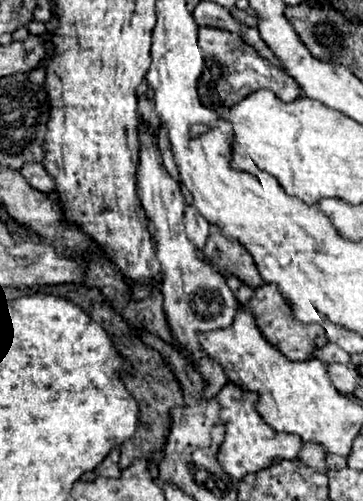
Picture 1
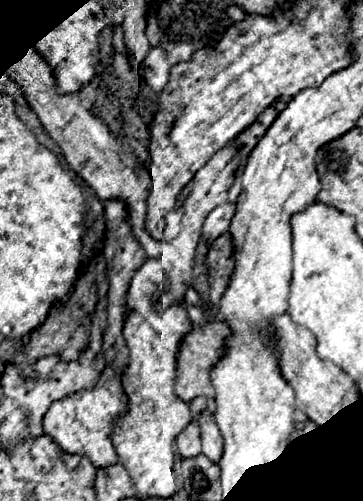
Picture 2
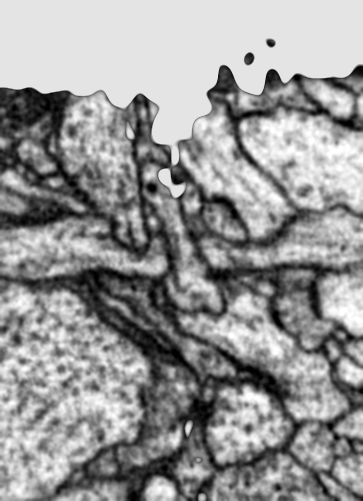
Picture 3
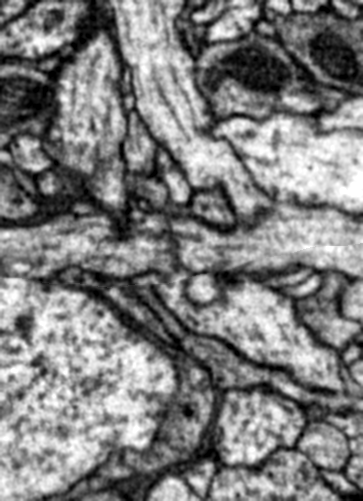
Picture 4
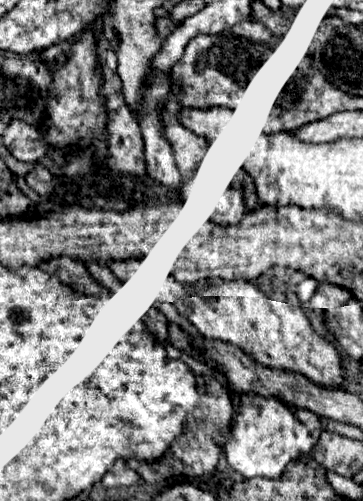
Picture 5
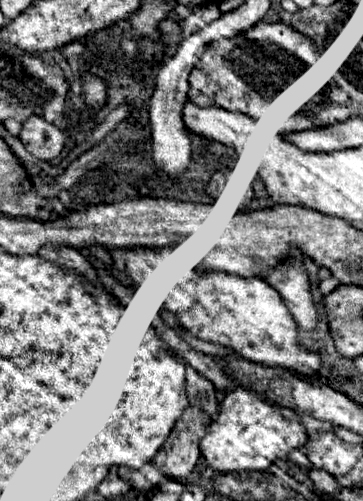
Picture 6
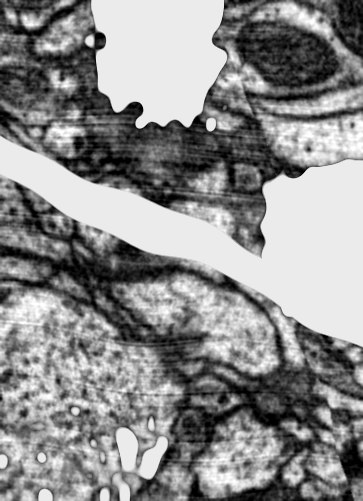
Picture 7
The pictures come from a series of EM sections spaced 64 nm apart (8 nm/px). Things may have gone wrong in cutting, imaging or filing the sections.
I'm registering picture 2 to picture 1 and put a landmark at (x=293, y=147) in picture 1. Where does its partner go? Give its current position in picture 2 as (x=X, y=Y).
(x=325, y=272)

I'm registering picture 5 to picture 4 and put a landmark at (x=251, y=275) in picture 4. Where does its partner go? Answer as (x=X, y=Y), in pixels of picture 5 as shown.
(x=235, y=281)

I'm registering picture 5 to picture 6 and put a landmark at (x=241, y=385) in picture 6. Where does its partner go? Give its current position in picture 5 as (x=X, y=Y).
(x=256, y=387)

